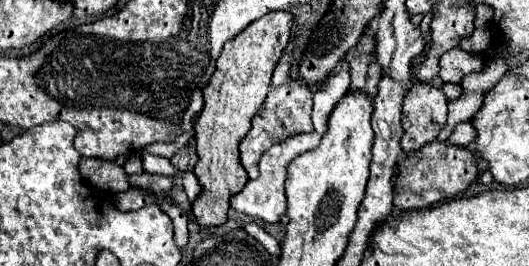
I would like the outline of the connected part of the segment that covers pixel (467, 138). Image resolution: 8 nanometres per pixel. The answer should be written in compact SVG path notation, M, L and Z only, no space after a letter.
M462 122L462 124L458 124L454 128L450 138L448 138L448 142L454 144L454 146L470 146L474 138L476 138L476 130L472 128L472 124L470 122Z

